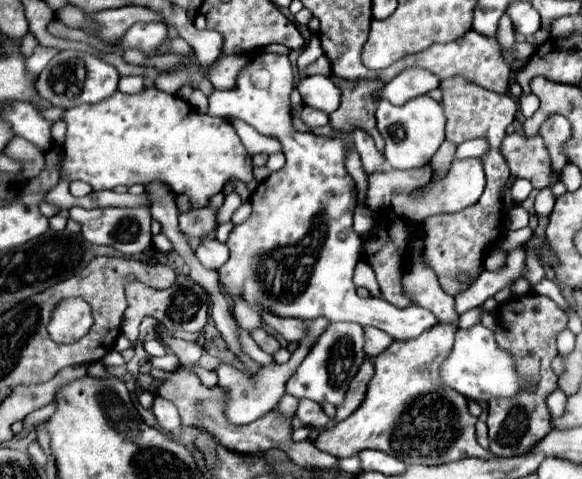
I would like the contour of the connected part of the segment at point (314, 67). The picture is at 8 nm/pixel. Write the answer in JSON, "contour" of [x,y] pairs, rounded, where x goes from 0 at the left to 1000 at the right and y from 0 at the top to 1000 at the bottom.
{"contour":[[[560,115],[546,119],[546,127],[540,127],[536,136],[529,136],[522,152],[526,152],[526,157],[560,157],[560,161],[567,161],[570,144],[567,144],[567,132],[564,132]]]}

